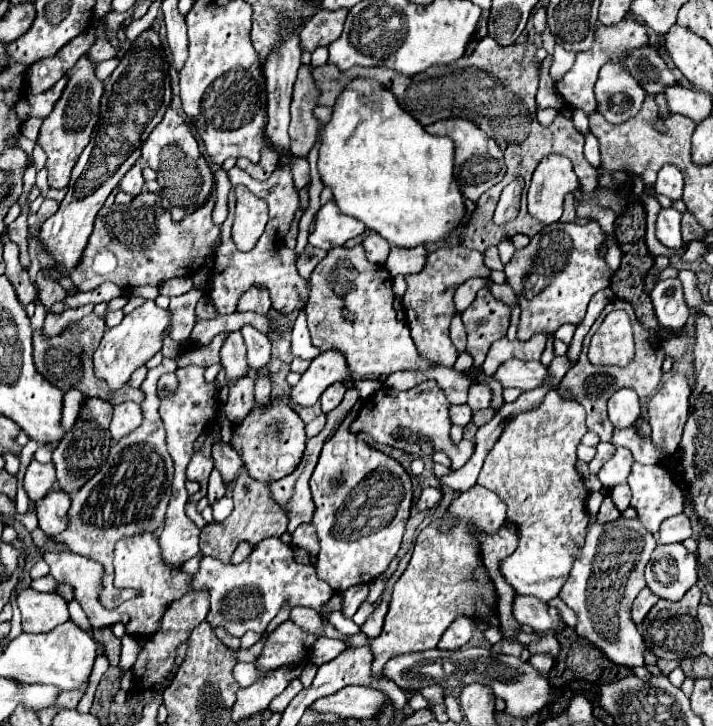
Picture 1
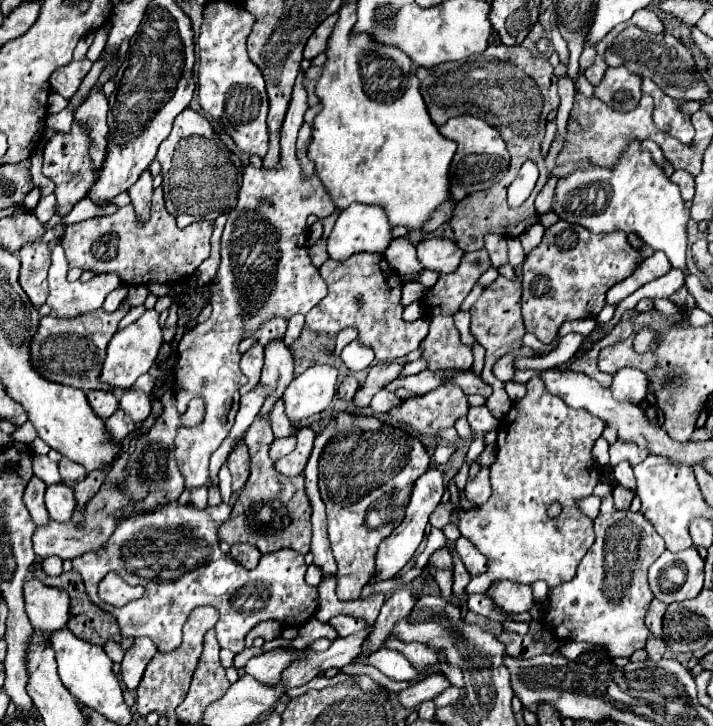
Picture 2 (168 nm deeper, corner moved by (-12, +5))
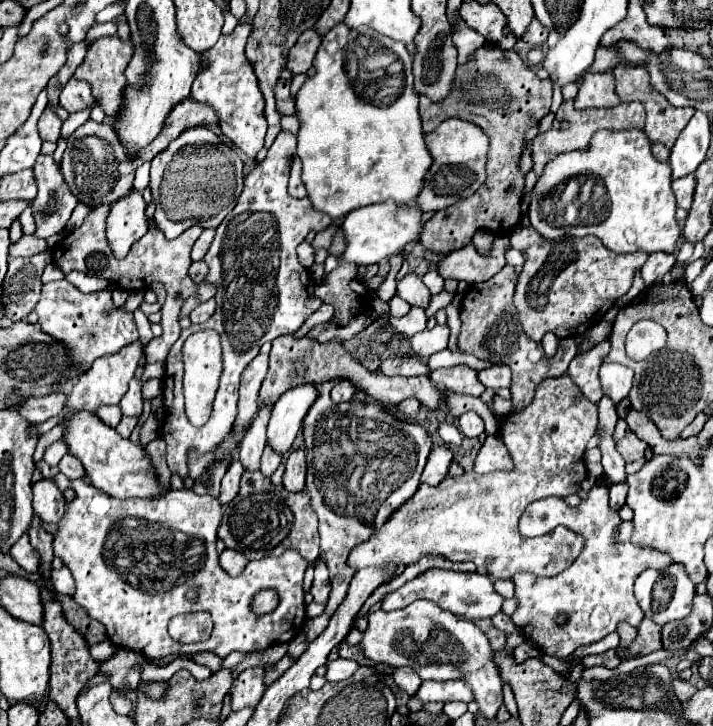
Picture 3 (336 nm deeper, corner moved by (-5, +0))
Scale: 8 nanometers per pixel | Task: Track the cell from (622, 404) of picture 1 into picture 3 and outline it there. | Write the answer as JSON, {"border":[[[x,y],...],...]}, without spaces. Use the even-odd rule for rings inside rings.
{"border":[[[603,363],[599,371],[599,379],[603,385],[603,393],[613,403],[619,403],[621,399],[625,399],[633,387],[633,371],[617,363]]]}

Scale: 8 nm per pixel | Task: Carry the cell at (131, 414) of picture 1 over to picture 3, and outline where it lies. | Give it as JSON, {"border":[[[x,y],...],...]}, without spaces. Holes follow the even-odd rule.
{"border":[[[133,379],[129,383],[129,391],[123,395],[119,407],[121,407],[125,417],[139,417],[141,415],[143,397],[141,397],[141,383],[139,383],[139,379]]]}

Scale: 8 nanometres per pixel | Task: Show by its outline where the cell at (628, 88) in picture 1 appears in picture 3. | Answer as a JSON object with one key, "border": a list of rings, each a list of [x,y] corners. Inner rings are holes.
{"border":[[[585,73],[583,85],[575,97],[575,109],[591,109],[591,107],[615,107],[619,105],[619,97],[615,93],[615,77],[611,73]]]}

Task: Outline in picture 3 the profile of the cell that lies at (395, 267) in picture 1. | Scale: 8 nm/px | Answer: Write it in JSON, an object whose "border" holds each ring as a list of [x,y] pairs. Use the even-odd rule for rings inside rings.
{"border":[[[497,237],[489,257],[481,257],[473,245],[457,249],[449,255],[443,255],[437,263],[437,273],[443,279],[467,281],[471,285],[489,281],[495,273],[505,267],[505,249],[509,247],[509,237]]]}

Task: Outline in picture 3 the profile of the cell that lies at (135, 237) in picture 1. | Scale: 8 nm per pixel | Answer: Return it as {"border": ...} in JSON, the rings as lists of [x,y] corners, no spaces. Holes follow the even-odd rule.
{"border":[[[149,203],[147,205],[147,221],[149,221],[149,231],[131,247],[129,255],[125,259],[117,259],[113,255],[113,249],[109,247],[109,241],[105,237],[105,225],[107,225],[107,215],[109,215],[109,205],[99,205],[95,207],[89,217],[83,221],[81,227],[73,229],[55,249],[53,249],[53,261],[57,263],[57,267],[64,274],[71,271],[83,271],[87,275],[93,277],[101,277],[111,281],[117,287],[123,289],[149,289],[151,283],[163,283],[163,287],[167,289],[166,302],[161,308],[161,327],[163,327],[163,335],[154,338],[145,348],[147,364],[161,362],[165,363],[169,354],[171,345],[177,341],[181,327],[177,323],[179,317],[179,309],[183,299],[187,299],[193,294],[199,296],[200,302],[203,303],[213,298],[216,294],[216,287],[210,283],[196,284],[189,277],[189,267],[191,267],[191,247],[193,243],[199,239],[201,235],[201,227],[193,225],[189,227],[185,233],[181,233],[177,239],[169,241],[165,239],[165,235],[161,233],[161,229],[157,229],[157,223],[153,219],[153,209],[155,205]]]}

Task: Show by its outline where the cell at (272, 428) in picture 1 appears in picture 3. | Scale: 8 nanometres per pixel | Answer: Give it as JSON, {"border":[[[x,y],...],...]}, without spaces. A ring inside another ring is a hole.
{"border":[[[293,449],[287,457],[287,465],[283,473],[283,487],[293,493],[303,491],[305,489],[305,471],[307,471],[305,449]]]}

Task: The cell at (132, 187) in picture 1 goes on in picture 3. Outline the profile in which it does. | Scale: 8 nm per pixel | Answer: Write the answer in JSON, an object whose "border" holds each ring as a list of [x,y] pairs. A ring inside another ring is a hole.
{"border":[[[135,189],[113,203],[107,219],[107,239],[117,259],[125,257],[131,245],[147,233],[145,207],[147,203]]]}

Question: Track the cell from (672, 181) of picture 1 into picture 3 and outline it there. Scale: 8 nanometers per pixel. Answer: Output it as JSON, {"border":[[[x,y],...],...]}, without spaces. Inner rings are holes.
{"border":[[[695,175],[675,179],[673,191],[675,191],[675,197],[677,197],[677,207],[689,211],[691,201],[693,201],[693,191],[695,191]]]}

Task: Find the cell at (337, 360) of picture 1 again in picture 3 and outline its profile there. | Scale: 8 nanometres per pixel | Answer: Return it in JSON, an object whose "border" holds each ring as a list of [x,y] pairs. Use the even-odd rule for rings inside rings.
{"border":[[[305,383],[283,393],[271,413],[267,427],[267,441],[277,453],[287,453],[303,427],[303,419],[317,401],[317,385]]]}

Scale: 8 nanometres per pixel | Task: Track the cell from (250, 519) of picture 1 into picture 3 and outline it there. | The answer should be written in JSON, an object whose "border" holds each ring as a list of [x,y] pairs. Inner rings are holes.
{"border":[[[249,469],[241,477],[241,491],[223,509],[219,539],[229,549],[241,551],[247,559],[279,557],[289,549],[297,551],[309,563],[313,563],[319,555],[317,515],[309,505],[309,493],[289,493],[285,487],[275,487],[261,471]]]}

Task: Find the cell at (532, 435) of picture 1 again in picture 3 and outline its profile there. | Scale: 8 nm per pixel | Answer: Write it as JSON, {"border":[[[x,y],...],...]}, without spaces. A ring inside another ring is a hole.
{"border":[[[567,375],[545,379],[537,385],[533,401],[515,413],[509,413],[503,417],[501,423],[501,439],[513,459],[511,471],[495,471],[489,475],[477,475],[477,473],[463,473],[461,477],[449,477],[441,481],[437,487],[419,485],[417,493],[389,517],[387,525],[381,527],[369,541],[357,545],[349,555],[349,565],[353,565],[357,571],[369,565],[381,567],[389,561],[395,565],[411,565],[421,555],[435,553],[443,555],[451,561],[473,561],[477,567],[485,567],[487,573],[495,579],[513,579],[517,573],[533,573],[541,577],[553,577],[561,571],[565,571],[583,551],[585,539],[581,533],[575,533],[567,527],[557,527],[547,535],[525,539],[519,533],[519,517],[525,511],[525,507],[537,499],[545,499],[549,495],[567,497],[577,495],[581,491],[581,483],[587,477],[587,467],[583,461],[583,453],[587,447],[587,441],[597,431],[597,405],[589,399],[581,399],[577,405],[573,405],[573,397],[577,395],[577,387],[573,381],[569,381]]]}

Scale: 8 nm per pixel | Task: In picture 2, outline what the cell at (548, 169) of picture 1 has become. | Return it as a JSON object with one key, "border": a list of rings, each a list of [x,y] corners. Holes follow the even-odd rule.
{"border":[[[552,176],[552,178],[546,182],[546,186],[542,188],[542,192],[538,194],[538,198],[536,198],[536,212],[538,212],[538,214],[546,214],[546,212],[550,212],[550,208],[552,208],[552,200],[554,200],[554,188],[556,188],[556,182],[558,182],[558,178]]]}

